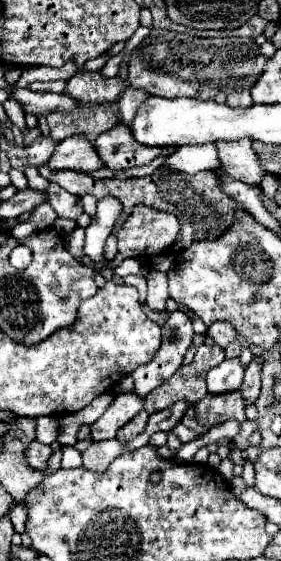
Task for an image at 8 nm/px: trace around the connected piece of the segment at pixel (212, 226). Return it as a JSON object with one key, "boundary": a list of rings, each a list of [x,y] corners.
{"boundary":[[[168,165],[156,169],[150,177],[132,177],[132,179],[92,179],[88,173],[76,173],[76,171],[50,171],[48,167],[40,167],[38,173],[52,181],[58,183],[62,189],[76,197],[84,195],[94,195],[96,199],[102,197],[116,197],[122,203],[122,215],[118,217],[114,225],[114,235],[122,229],[124,221],[130,217],[130,211],[136,205],[148,205],[156,207],[160,211],[168,211],[180,219],[180,237],[172,243],[174,249],[186,249],[192,241],[204,241],[204,237],[218,237],[228,229],[228,217],[232,217],[232,209],[242,209],[234,201],[226,201],[222,197],[222,187],[220,185],[210,185],[210,171],[202,171],[196,175],[188,175],[182,171],[172,171]]]}

